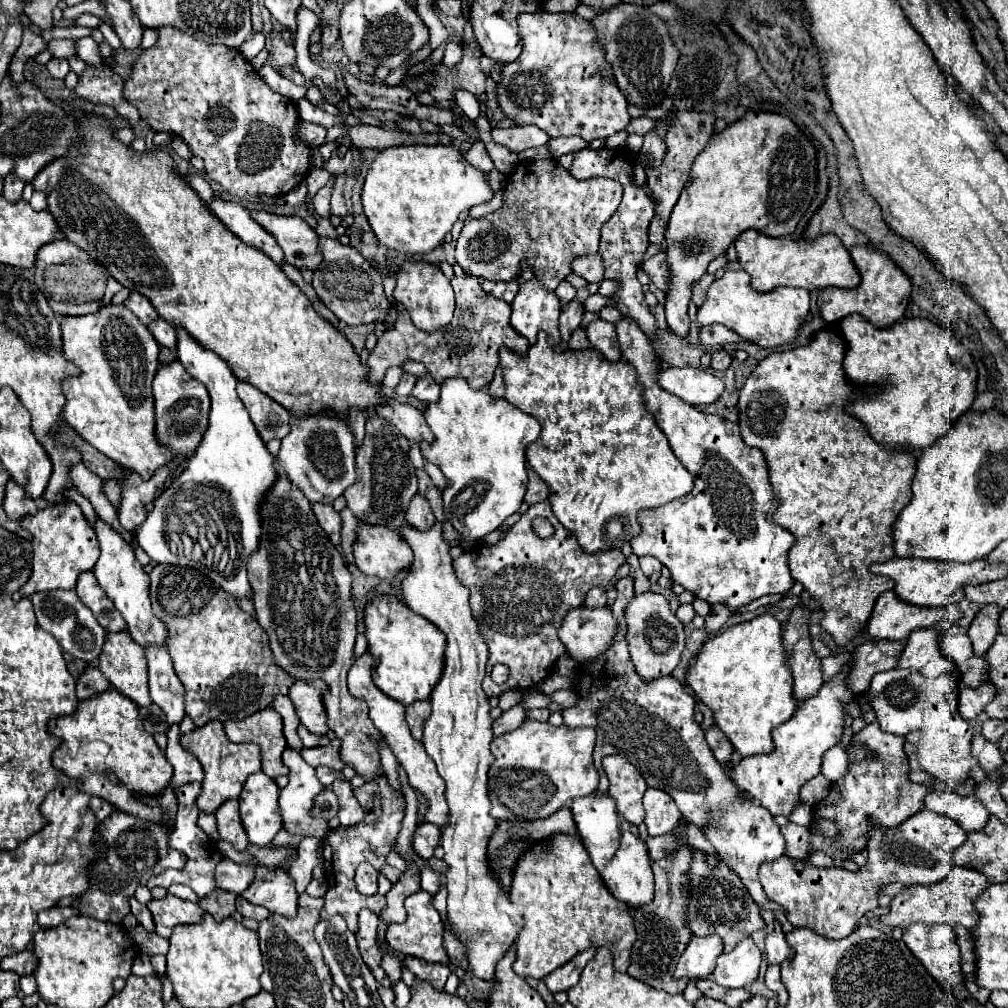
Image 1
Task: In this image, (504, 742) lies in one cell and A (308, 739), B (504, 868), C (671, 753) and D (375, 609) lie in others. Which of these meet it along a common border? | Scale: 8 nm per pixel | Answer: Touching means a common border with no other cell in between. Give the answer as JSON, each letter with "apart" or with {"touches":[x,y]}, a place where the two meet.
{"A":"apart","B":{"touches":[534,819]},"C":{"touches":[584,726]},"D":"apart"}

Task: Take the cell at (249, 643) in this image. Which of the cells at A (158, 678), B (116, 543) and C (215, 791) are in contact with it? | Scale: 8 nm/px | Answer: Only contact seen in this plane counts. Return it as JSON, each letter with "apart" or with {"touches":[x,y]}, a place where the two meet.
{"A":{"touches":[179,680]},"B":{"touches":[154,613]},"C":{"touches":[210,721]}}

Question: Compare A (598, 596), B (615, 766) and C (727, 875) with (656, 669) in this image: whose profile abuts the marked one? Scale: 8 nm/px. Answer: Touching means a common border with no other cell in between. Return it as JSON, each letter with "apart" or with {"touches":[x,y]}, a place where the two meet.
{"A":"apart","B":"apart","C":"apart"}

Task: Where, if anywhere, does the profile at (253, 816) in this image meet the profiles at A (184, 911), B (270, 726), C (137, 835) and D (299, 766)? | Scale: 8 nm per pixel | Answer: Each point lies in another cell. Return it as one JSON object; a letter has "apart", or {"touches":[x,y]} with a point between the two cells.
{"A":"apart","B":{"touches":[267,775]},"C":"apart","D":{"touches":[279,808]}}

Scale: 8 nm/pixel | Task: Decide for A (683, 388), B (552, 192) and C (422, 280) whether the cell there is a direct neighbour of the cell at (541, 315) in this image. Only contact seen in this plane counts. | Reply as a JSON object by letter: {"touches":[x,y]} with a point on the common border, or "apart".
{"A":"apart","B":{"touches":[535,275]},"C":"apart"}

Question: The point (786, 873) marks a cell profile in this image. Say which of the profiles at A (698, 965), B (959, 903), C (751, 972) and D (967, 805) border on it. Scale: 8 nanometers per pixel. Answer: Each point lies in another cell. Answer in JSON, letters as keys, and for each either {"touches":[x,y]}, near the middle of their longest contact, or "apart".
{"A":"apart","B":{"touches":[932,883]},"C":"apart","D":{"touches":[949,817]}}

